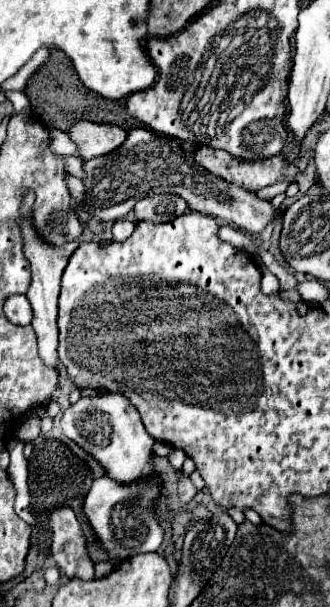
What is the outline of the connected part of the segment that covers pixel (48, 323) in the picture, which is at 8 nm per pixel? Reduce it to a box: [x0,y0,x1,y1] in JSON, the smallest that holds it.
[22,194,80,366]

